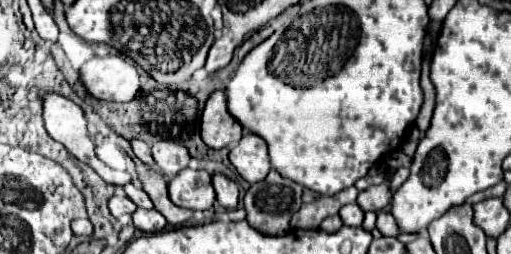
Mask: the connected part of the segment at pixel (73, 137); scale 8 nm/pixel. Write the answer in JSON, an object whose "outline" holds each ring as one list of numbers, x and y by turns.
{"outline":[[46,92,46,94,42,96,42,102,44,102,44,122,46,122,46,130,48,130,48,134,50,134,56,142,64,144,66,150,68,150,72,156,76,156,78,160,82,160,82,162,86,162,88,166,92,166,108,184,124,186,124,184,130,182,130,174,128,174,128,172,118,174,116,170,108,168,102,160,96,158,96,154,94,154,94,142,92,142,92,138,90,138,90,134,88,134,88,122,86,122,86,118,84,118,84,110,82,110,76,102,72,102,70,98,64,98,62,94,56,94,56,92]]}

